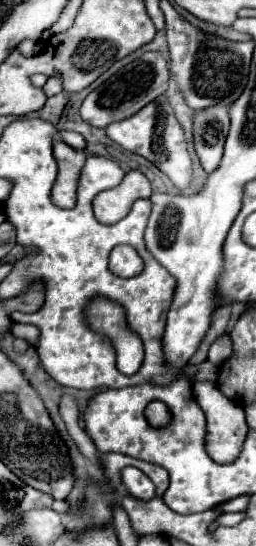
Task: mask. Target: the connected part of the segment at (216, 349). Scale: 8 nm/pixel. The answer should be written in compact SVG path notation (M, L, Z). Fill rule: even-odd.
M221 335L209 349L209 361L213 365L221 365L223 361L227 361L233 355L233 343L229 335Z

